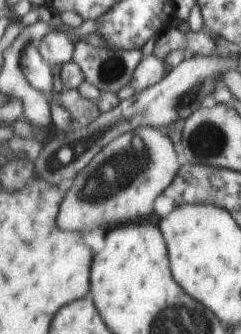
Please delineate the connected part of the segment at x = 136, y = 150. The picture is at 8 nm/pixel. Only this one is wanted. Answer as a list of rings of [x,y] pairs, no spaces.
[[[140,126],[112,139],[104,145],[73,178],[66,191],[58,215],[58,225],[66,231],[90,231],[94,227],[106,227],[106,223],[118,223],[128,217],[128,223],[146,219],[152,212],[156,195],[172,181],[178,163],[172,147],[172,139],[164,131]]]

